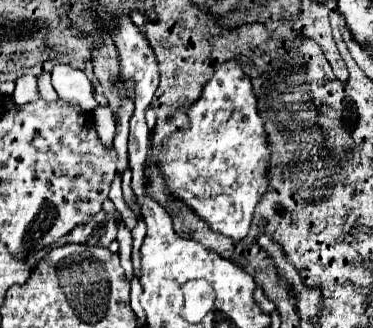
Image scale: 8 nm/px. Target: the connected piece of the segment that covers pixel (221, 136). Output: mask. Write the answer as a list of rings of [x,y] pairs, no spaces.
[[[237,62],[219,64],[211,82],[203,88],[201,98],[189,108],[187,114],[191,120],[189,130],[173,134],[169,140],[165,140],[163,152],[159,154],[159,166],[165,174],[167,188],[175,198],[181,198],[205,222],[209,222],[211,230],[231,236],[233,240],[241,240],[247,236],[255,204],[269,184],[265,180],[265,172],[269,166],[267,136],[257,114],[257,98],[253,94],[249,76],[239,68]]]

